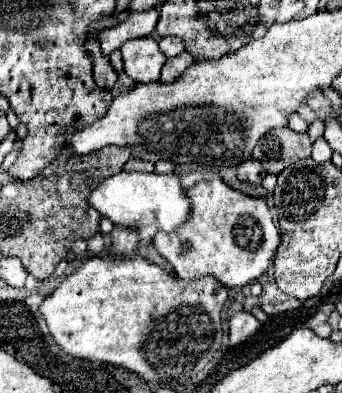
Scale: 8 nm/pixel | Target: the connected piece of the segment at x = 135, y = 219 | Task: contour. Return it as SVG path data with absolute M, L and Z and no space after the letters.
M120 171L104 179L98 187L94 187L88 195L88 203L104 217L108 217L114 225L132 225L140 229L140 241L152 243L152 237L158 229L174 231L180 227L190 213L188 197L180 187L178 175L158 175L158 173L140 173L140 171Z

